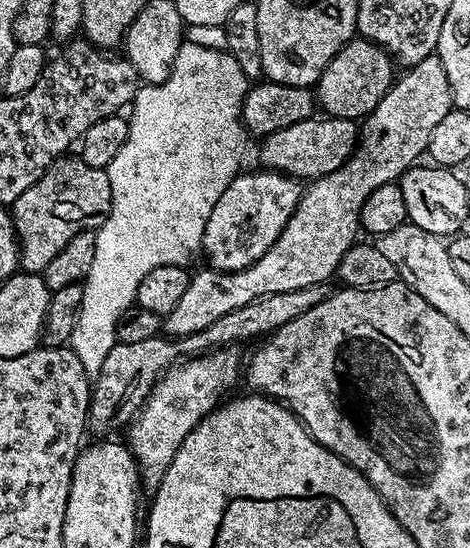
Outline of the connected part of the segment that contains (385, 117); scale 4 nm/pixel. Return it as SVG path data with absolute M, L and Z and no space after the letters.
M438 56L420 59L420 63L409 66L403 73L406 74L395 80L384 99L380 99L369 117L361 122L353 155L336 167L332 175L315 177L303 188L302 198L284 231L280 231L276 243L272 243L256 263L237 273L203 267L191 276L184 295L165 315L165 336L177 339L196 335L204 331L204 327L212 327L220 315L228 315L228 311L236 311L236 307L244 307L244 303L252 303L252 299L276 291L325 285L331 280L329 277L337 274L344 251L359 240L364 199L368 199L376 187L397 182L425 154L432 127L436 127L452 107L448 75L444 75L444 63L440 63Z

